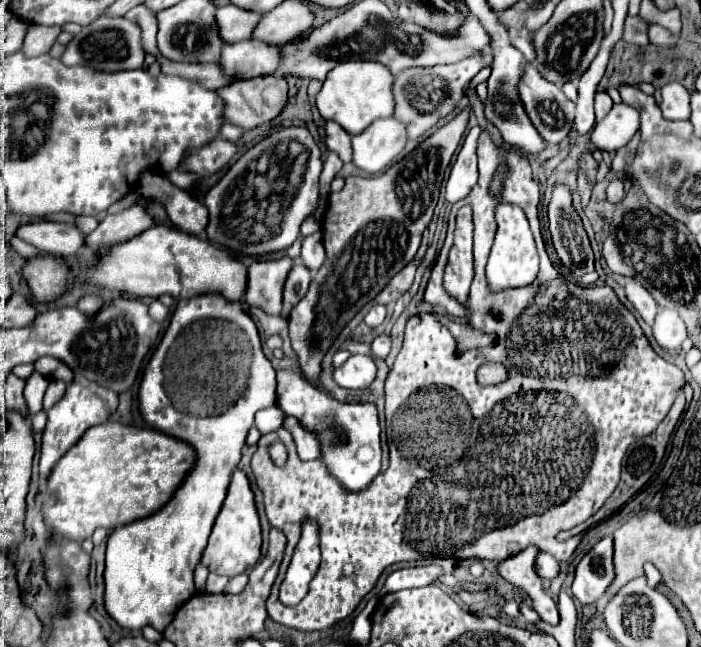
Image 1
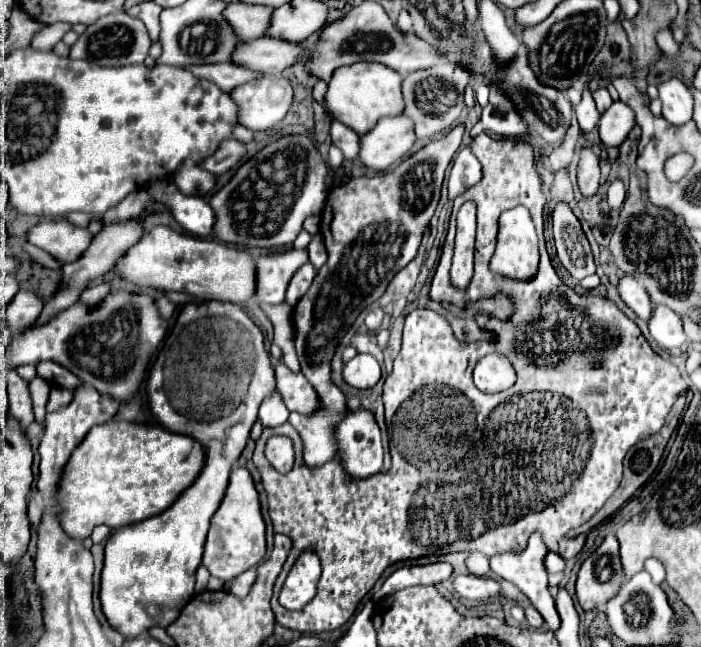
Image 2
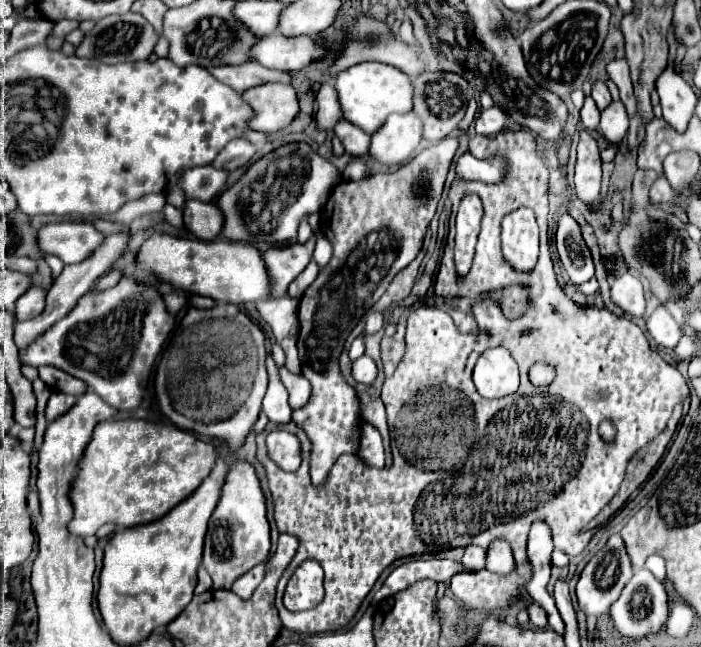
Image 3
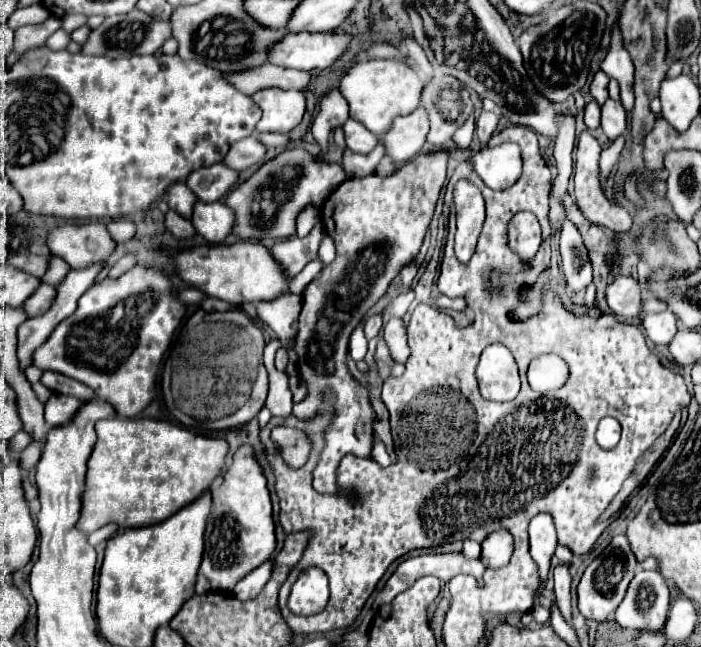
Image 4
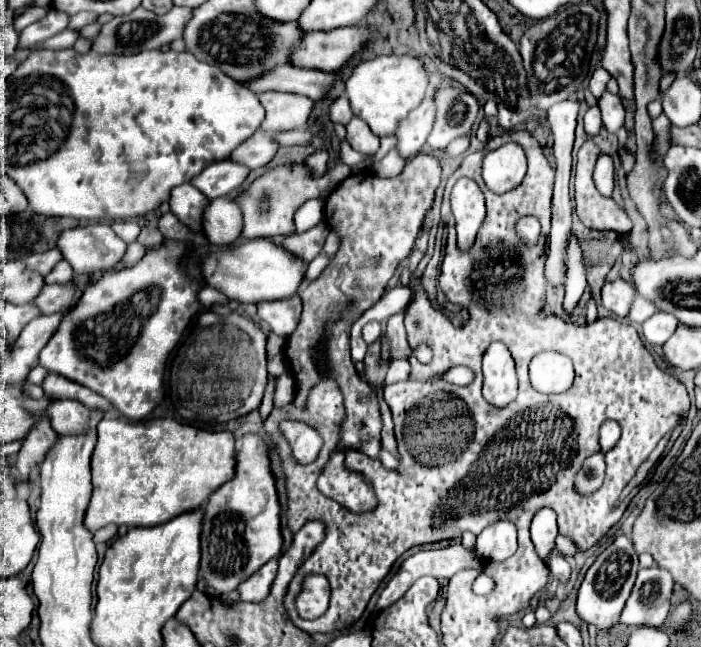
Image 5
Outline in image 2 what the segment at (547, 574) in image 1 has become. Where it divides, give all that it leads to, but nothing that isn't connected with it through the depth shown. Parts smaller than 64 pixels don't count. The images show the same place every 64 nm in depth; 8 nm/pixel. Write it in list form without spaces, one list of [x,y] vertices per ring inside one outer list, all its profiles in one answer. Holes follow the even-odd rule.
[[[550,552],[548,558],[546,558],[546,570],[550,574],[556,574],[556,572],[564,572],[564,568],[566,568],[566,560],[560,554]]]

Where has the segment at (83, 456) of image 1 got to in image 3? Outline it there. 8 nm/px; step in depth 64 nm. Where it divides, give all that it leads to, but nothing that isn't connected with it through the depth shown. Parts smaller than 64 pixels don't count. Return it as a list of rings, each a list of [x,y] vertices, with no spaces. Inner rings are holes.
[[[134,418],[98,422],[70,494],[74,518],[68,530],[84,538],[108,522],[130,528],[158,520],[204,482],[216,458],[214,444],[172,424]]]

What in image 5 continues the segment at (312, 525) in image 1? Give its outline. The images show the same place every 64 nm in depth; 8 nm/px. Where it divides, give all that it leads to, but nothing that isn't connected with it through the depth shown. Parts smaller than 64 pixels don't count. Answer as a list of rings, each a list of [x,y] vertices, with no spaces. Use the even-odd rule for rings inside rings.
[[[312,576],[304,580],[302,594],[298,596],[298,614],[302,618],[314,620],[324,614],[328,608],[328,598],[330,598],[330,586],[324,576]]]

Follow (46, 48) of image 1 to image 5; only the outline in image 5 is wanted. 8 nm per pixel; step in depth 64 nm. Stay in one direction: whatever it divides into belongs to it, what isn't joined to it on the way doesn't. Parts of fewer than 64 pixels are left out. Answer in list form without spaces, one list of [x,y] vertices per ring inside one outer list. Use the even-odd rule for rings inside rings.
[[[80,12],[80,14],[76,14],[76,16],[72,16],[72,22],[70,22],[70,28],[72,30],[80,30],[82,26],[86,26],[86,24],[92,24],[92,22],[96,22],[98,20],[98,14],[94,14],[94,12]]]

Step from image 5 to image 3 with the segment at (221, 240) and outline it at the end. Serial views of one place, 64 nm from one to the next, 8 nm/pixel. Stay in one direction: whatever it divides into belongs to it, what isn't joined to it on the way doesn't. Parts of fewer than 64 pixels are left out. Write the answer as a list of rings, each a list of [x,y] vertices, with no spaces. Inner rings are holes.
[[[188,200],[184,208],[184,224],[200,240],[214,240],[222,234],[224,214],[216,202]]]

